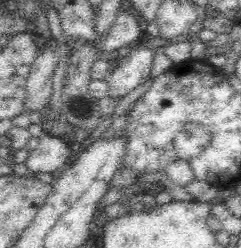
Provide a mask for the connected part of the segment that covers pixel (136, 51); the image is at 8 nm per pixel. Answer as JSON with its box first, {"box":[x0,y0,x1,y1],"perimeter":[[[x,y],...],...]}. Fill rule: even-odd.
{"box":[107,38,156,99],"perimeter":[[[147,38],[131,46],[128,55],[120,58],[107,78],[108,96],[120,99],[132,88],[148,80],[156,58],[156,45],[156,41]]]}

